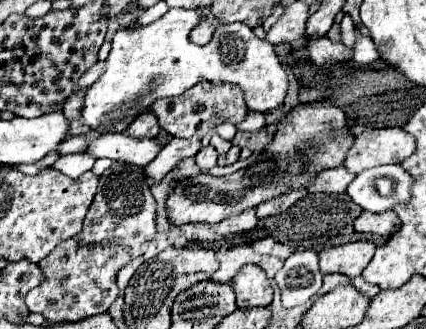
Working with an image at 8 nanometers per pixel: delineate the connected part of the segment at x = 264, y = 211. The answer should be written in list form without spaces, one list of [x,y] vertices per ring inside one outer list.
[[[293,190],[293,192],[287,192],[283,196],[277,196],[273,200],[267,200],[263,204],[259,204],[255,210],[257,210],[257,218],[269,218],[269,216],[277,216],[281,212],[285,212],[289,206],[293,206],[299,198],[303,198],[307,194],[307,190]]]

